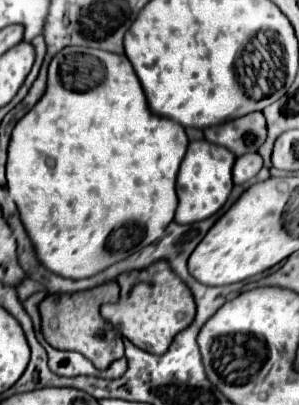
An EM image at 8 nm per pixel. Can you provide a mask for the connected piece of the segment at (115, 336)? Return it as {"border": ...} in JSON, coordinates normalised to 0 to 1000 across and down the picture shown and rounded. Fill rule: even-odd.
{"border":[[[385,691],[251,726],[164,726],[130,751],[137,820],[177,859],[271,869],[291,889],[311,894],[318,909],[351,914],[378,889],[398,889],[411,879],[405,820],[351,795],[331,775],[338,751],[385,741],[398,741],[398,701]]]}

